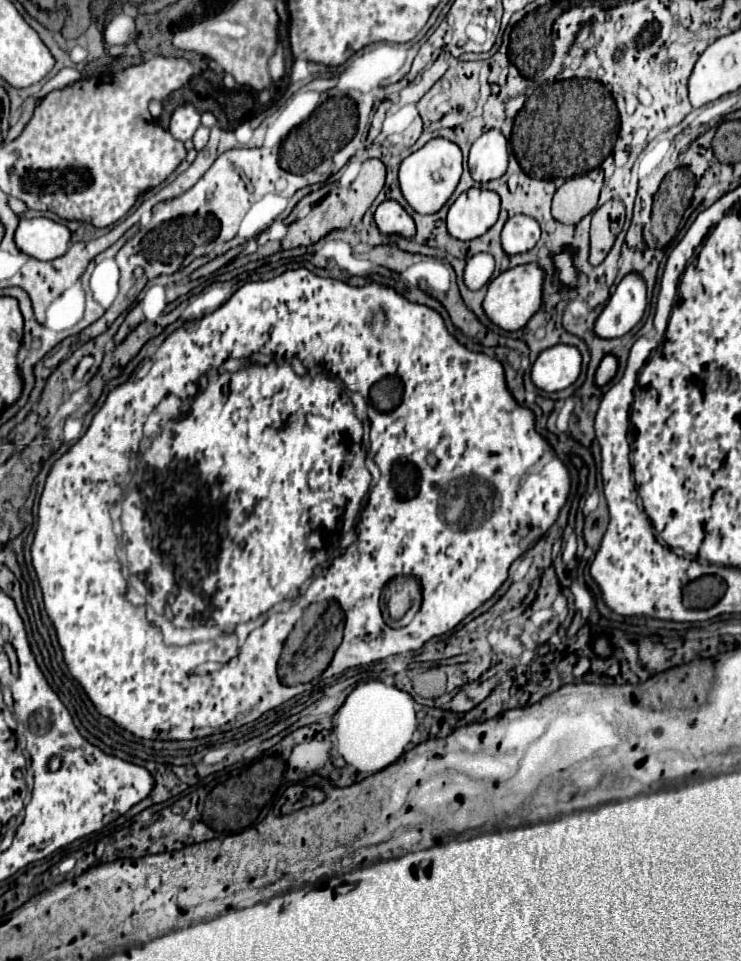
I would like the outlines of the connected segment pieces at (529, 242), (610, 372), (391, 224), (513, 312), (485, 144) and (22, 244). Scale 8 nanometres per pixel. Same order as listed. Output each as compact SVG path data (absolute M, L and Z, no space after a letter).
M513 215L507 219L503 231L501 231L501 245L507 255L525 253L535 247L539 241L539 223L533 217L527 215Z
M613 355L603 357L603 361L595 373L595 385L599 385L599 387L607 385L615 377L615 373L617 373L617 359Z
M383 201L375 211L375 223L383 235L399 235L403 239L415 237L415 221L395 201Z
M535 263L503 271L487 285L487 295L483 299L485 315L503 331L519 331L541 307L541 283L543 283L543 271Z
M491 129L483 133L469 151L469 173L477 183L489 183L491 179L499 179L509 161L507 139Z
M21 217L15 231L15 243L25 255L49 261L67 253L71 231L65 225L47 217Z

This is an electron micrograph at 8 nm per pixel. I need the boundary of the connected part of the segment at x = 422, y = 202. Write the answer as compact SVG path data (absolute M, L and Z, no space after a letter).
M431 139L425 147L411 153L399 167L399 185L405 201L421 215L437 213L453 195L461 177L461 149L447 139Z

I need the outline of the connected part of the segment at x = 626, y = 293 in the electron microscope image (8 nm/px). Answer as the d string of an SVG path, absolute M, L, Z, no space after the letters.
M639 275L623 277L617 291L609 297L605 309L595 321L595 335L601 339L615 339L629 333L643 317L647 307L645 283Z

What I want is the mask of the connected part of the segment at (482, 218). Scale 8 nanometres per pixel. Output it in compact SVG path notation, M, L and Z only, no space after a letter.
M469 189L461 193L447 213L447 231L451 237L469 241L481 237L499 215L499 195L489 189Z

